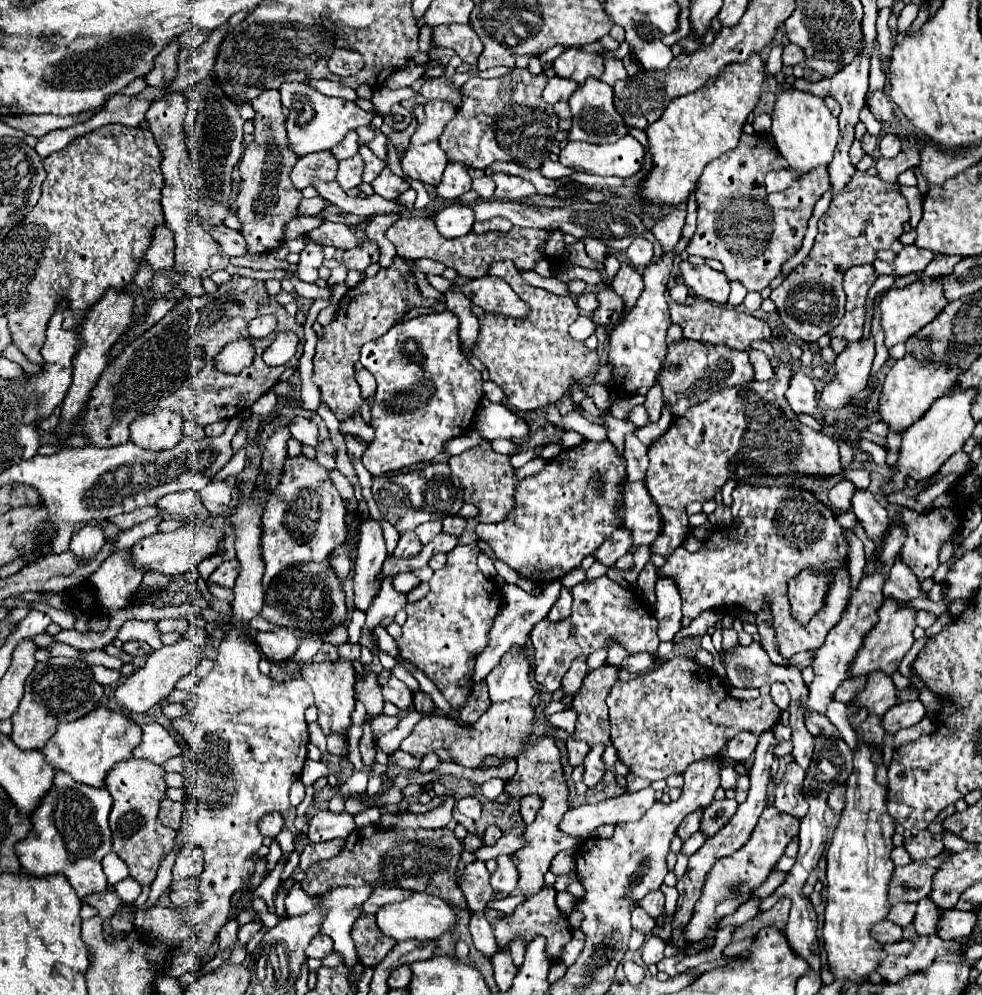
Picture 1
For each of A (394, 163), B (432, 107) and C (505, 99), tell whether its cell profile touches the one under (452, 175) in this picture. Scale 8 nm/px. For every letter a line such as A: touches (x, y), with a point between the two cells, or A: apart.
A: apart
B: apart
C: touches (459, 161)

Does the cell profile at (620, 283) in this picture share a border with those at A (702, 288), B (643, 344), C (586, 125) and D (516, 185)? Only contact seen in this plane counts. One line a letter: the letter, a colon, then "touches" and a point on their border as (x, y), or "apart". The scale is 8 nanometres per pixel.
A: apart
B: touches (640, 293)
C: apart
D: apart

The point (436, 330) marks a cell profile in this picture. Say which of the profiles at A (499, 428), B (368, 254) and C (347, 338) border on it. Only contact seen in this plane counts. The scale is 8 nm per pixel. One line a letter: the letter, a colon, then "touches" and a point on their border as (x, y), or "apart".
A: touches (476, 412)
B: apart
C: touches (375, 338)

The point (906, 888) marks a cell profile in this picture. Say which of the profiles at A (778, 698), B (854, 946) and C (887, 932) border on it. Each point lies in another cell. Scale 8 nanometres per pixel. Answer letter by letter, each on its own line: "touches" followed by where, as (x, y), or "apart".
A: apart
B: touches (887, 886)
C: apart

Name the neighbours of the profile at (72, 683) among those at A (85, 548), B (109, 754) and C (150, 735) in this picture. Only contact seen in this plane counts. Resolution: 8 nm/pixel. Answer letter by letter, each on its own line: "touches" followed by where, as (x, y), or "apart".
A: apart
B: touches (67, 721)
C: apart

